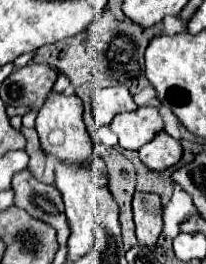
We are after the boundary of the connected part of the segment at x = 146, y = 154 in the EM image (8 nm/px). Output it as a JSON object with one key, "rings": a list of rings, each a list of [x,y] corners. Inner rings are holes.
{"rings":[[[161,131],[153,141],[139,149],[139,159],[151,171],[165,171],[173,167],[181,159],[181,155],[183,155],[181,143],[169,137],[165,131]]]}

